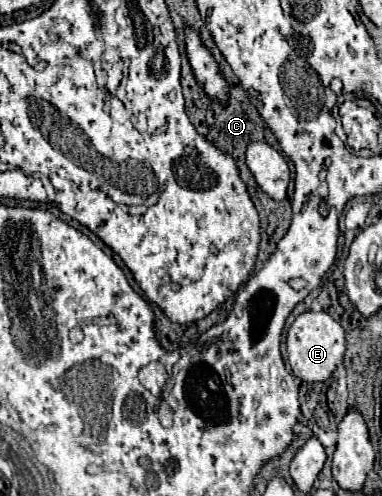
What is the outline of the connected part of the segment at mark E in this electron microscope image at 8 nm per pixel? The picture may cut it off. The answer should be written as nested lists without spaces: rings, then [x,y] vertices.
[[[306,311],[296,317],[286,335],[286,349],[292,373],[300,377],[304,383],[320,383],[326,381],[334,369],[342,363],[344,357],[344,329],[338,321],[334,321],[326,311]]]

